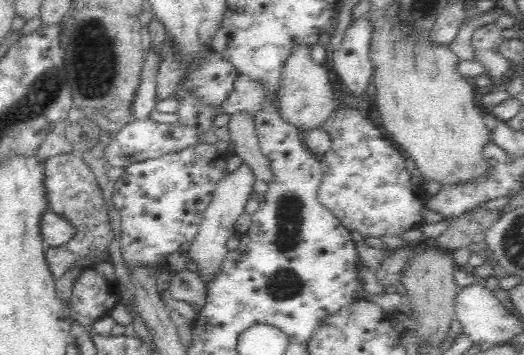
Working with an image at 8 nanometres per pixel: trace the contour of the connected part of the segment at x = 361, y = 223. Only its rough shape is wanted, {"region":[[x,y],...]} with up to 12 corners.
{"region":[[342,104],[317,201],[348,230],[400,238],[428,192],[375,115]]}

